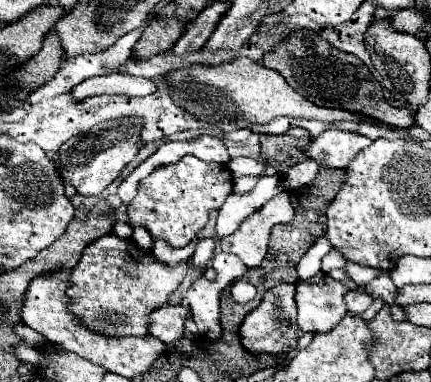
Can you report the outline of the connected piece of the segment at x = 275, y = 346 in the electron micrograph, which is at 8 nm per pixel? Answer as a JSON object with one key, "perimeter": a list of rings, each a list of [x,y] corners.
{"perimeter":[[[282,283],[266,291],[262,303],[246,315],[240,325],[240,341],[242,347],[254,355],[288,355],[298,345],[298,325],[296,325],[296,303],[294,303],[294,285]]]}

